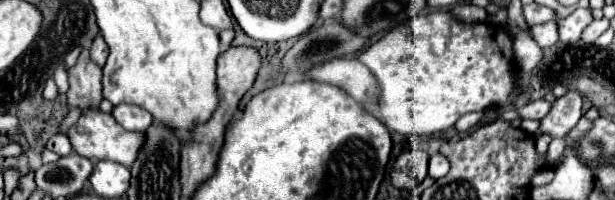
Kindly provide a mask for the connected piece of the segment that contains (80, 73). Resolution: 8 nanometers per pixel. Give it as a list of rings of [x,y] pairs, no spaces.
[[[82,49],[76,65],[68,71],[68,83],[70,83],[70,89],[66,93],[66,99],[68,99],[68,105],[70,107],[78,107],[82,113],[88,111],[88,109],[98,109],[100,101],[102,101],[102,67],[98,67],[92,59],[90,59],[90,53],[88,49]]]

